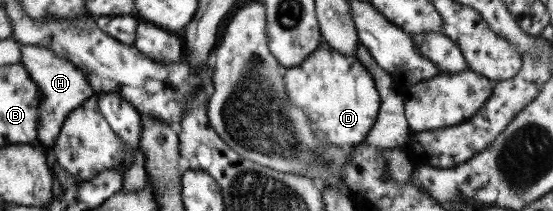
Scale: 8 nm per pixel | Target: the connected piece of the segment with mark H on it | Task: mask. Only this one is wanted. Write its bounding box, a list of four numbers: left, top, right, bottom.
[19,44,95,148]

